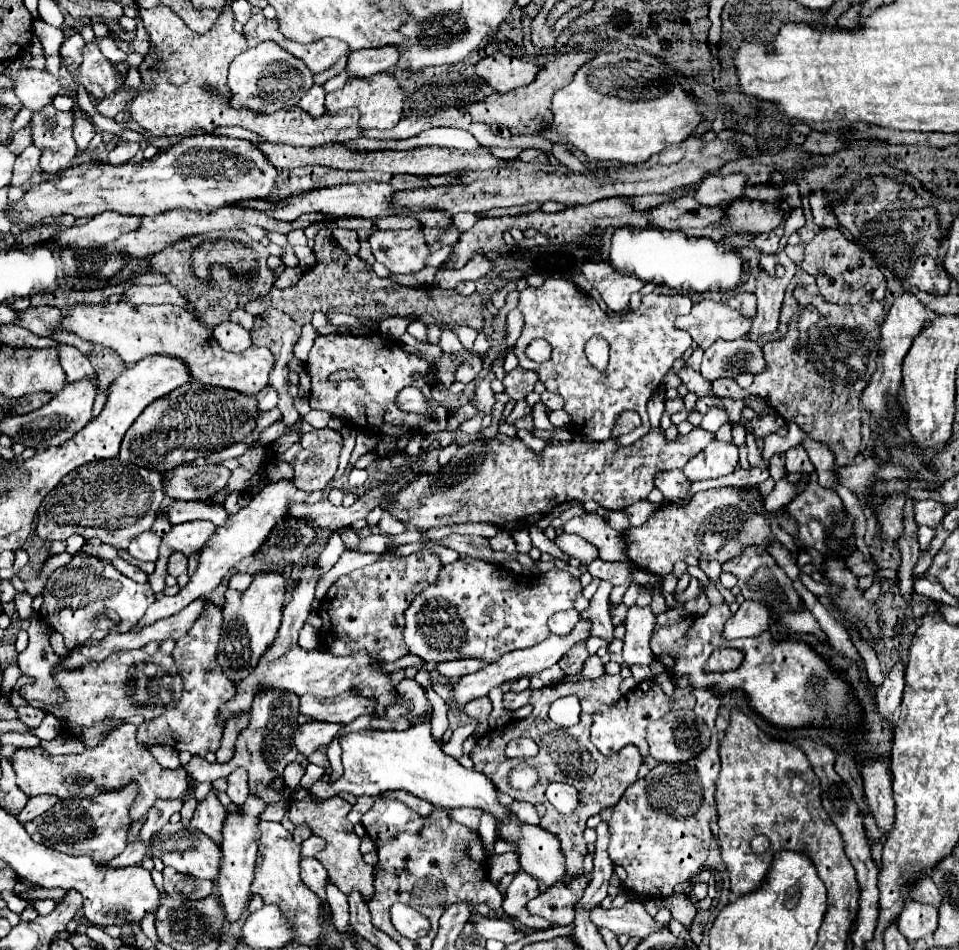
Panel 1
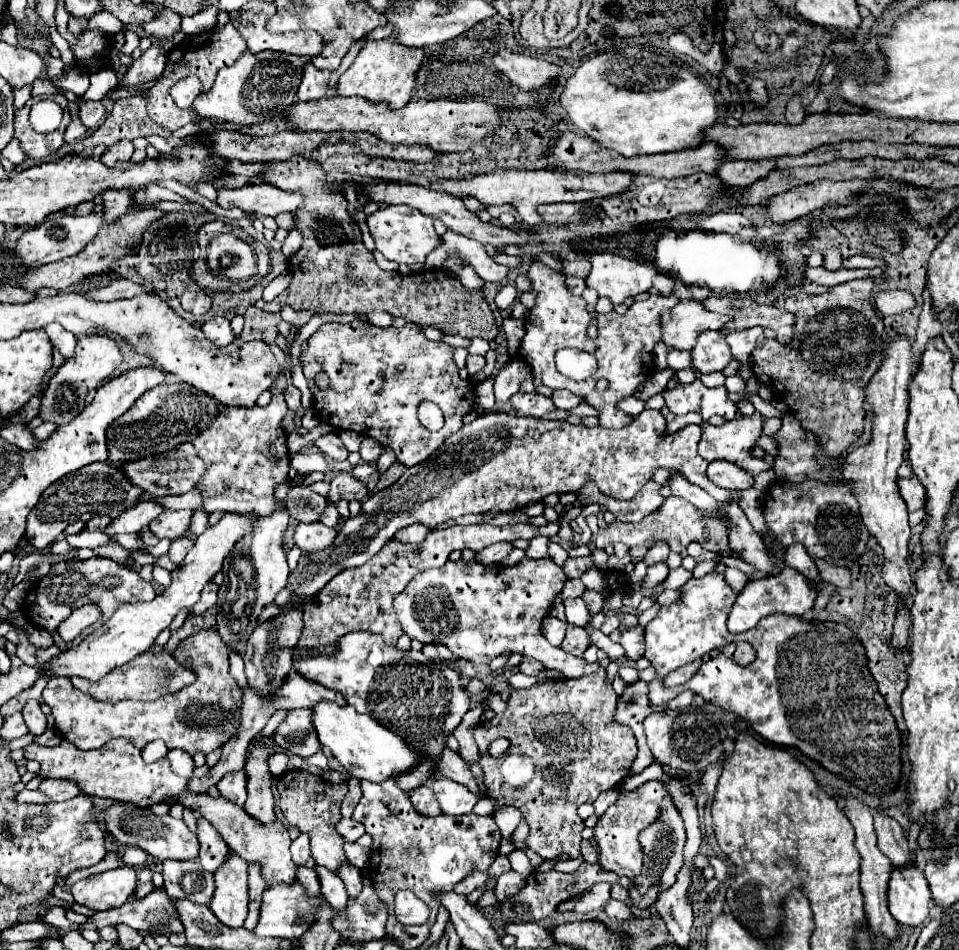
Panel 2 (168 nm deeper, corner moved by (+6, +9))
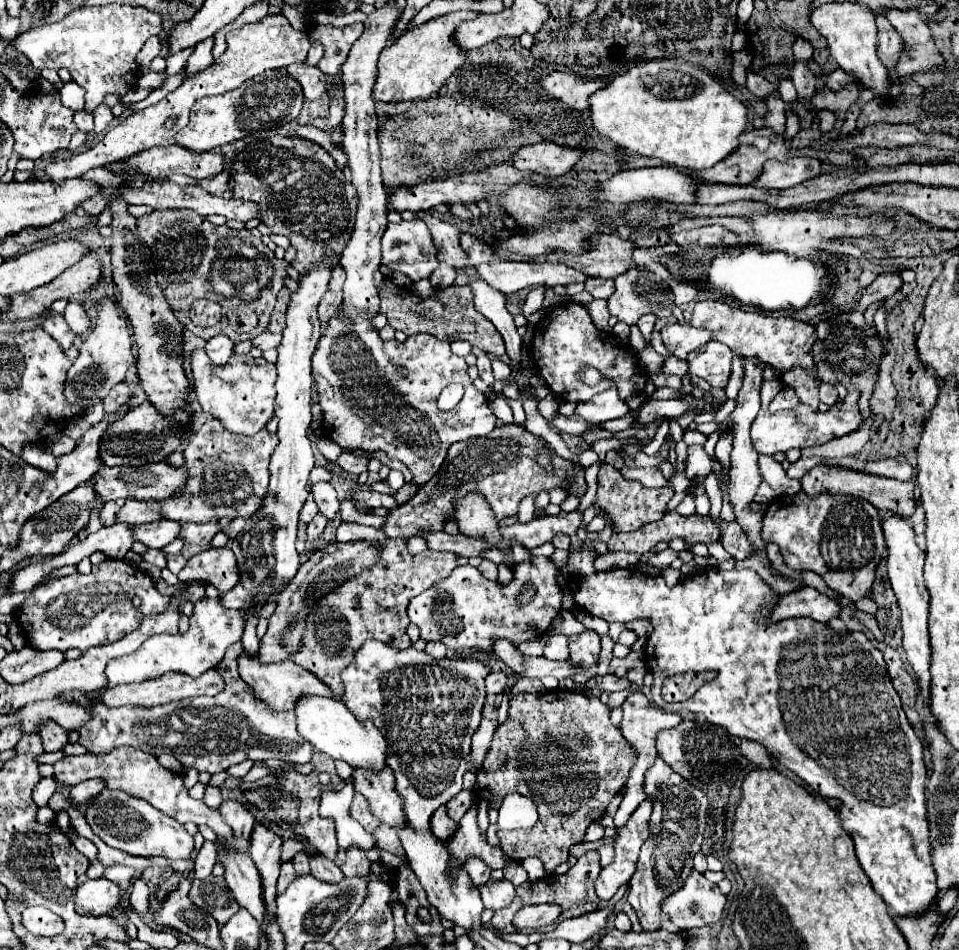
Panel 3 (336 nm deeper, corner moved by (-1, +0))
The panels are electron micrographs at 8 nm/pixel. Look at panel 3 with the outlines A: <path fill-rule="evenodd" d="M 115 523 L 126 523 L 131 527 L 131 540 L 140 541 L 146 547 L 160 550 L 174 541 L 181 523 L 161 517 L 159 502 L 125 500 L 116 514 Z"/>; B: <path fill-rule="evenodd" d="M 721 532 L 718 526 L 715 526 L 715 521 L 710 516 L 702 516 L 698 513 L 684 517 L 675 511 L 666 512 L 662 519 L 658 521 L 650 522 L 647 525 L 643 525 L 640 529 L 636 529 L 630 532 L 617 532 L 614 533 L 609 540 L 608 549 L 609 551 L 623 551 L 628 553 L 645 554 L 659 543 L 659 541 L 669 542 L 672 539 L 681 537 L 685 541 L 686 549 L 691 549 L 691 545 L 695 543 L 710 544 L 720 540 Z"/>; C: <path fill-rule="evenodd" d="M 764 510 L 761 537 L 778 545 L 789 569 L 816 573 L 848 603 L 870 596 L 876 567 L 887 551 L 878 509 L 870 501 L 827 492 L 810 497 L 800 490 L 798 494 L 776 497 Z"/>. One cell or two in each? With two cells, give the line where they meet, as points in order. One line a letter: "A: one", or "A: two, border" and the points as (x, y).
A: two, border (162, 518), (147, 522), (133, 526)
B: one
C: one

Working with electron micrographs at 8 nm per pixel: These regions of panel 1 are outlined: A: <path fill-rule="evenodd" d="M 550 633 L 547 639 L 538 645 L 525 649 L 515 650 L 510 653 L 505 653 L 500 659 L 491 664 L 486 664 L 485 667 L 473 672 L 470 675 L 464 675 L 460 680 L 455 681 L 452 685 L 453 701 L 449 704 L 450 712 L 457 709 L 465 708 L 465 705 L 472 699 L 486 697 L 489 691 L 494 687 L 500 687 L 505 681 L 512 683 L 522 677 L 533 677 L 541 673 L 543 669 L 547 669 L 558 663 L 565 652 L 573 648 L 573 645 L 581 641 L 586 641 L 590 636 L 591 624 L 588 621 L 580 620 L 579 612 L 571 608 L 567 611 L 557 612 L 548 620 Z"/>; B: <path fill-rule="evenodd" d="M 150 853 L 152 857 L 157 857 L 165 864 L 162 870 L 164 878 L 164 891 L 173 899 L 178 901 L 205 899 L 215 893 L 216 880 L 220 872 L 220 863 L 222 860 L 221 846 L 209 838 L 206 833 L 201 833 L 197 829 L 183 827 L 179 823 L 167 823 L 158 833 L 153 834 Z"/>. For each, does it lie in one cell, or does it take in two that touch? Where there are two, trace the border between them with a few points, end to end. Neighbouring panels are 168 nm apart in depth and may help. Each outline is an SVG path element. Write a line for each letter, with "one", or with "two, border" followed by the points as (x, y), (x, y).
A: two, border (579, 619), (567, 634), (562, 636), (552, 635)
B: two, border (165, 866), (170, 866), (178, 871), (196, 876), (199, 879), (210, 879), (215, 882)

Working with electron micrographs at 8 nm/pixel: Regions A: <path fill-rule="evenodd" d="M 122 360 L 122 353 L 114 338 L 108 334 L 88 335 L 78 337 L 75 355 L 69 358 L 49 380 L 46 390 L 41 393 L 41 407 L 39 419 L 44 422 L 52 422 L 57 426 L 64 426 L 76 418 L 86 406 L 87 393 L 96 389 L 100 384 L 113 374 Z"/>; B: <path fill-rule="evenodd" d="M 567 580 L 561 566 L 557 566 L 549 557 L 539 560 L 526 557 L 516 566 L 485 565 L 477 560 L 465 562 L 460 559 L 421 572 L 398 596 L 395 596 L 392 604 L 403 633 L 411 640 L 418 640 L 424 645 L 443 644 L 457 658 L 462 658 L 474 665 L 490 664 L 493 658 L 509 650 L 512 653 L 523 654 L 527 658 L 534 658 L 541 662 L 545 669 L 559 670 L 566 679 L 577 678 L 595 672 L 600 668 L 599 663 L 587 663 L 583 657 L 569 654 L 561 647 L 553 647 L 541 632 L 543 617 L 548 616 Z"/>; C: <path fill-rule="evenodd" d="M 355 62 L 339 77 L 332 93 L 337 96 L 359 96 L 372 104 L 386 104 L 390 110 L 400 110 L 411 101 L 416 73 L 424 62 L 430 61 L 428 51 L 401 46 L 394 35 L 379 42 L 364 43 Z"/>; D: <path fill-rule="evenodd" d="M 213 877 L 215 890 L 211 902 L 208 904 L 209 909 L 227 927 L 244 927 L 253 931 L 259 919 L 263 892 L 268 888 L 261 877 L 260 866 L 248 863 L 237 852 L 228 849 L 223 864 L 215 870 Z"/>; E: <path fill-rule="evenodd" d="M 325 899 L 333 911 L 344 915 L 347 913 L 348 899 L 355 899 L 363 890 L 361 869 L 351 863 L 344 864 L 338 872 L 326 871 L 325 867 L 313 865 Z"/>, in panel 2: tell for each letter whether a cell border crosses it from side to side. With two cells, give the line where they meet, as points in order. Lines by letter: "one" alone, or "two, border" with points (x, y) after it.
A: one
B: one
C: one
D: two, border (249, 863), (247, 866), (247, 913), (244, 917), (244, 926)
E: two, border (336, 872), (343, 885), (348, 898)

